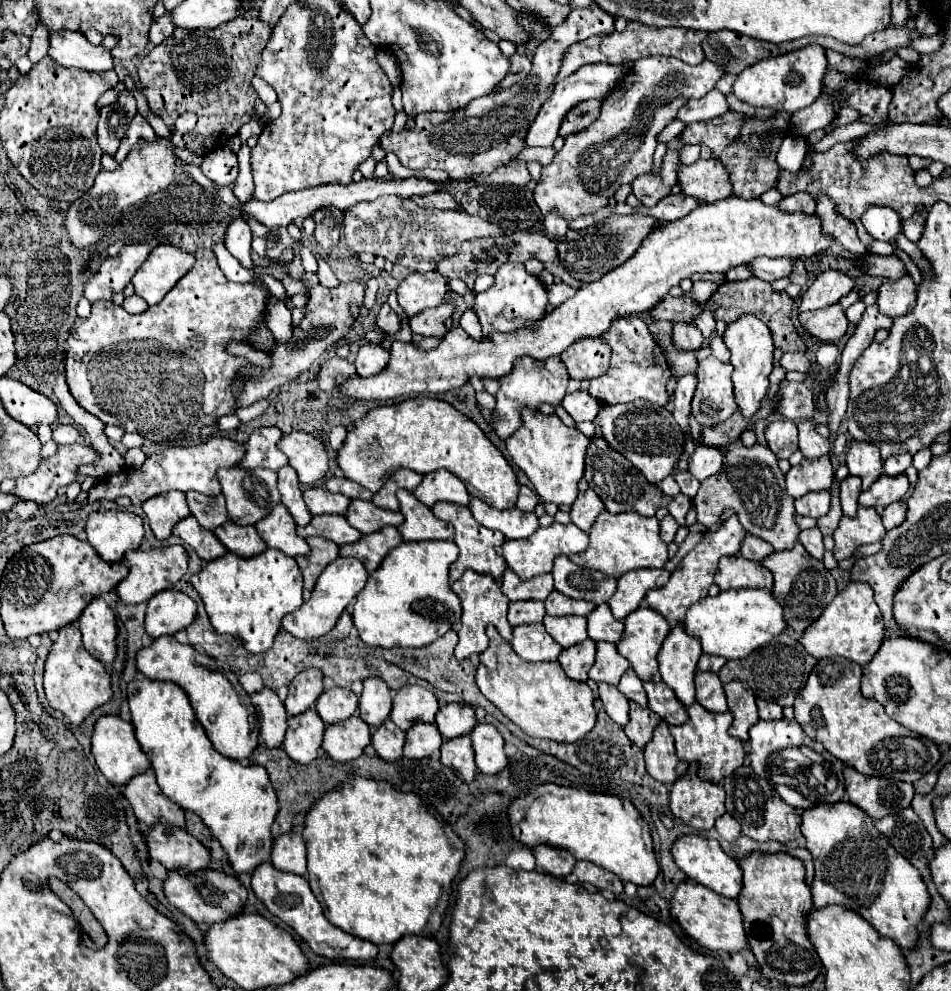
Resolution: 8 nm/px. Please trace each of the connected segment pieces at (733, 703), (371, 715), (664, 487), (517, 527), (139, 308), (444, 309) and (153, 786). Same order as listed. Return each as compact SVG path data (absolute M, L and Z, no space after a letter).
M728 682L724 686L726 698L728 698L728 708L734 716L734 722L730 726L730 736L746 742L748 740L748 730L750 726L758 720L758 710L754 702L754 692L746 682Z
M370 676L370 680L364 680L364 692L360 696L360 718L370 724L370 726L380 726L392 708L392 698L390 698L390 688L382 684L376 676Z
M669 475L664 480L656 484L656 487L665 495L670 495L672 497L675 497L677 494L680 493L680 487L674 480L673 475Z
M472 498L468 506L470 506L474 518L478 520L478 524L482 524L490 530L502 532L508 540L528 538L538 528L538 518L534 512L520 512L518 508L496 510L478 498Z
M134 294L134 296L130 296L130 298L124 300L124 308L126 308L128 312L132 312L132 314L142 314L142 312L148 310L148 304L146 304L144 298L140 298L140 296Z
M444 302L436 308L426 308L410 318L410 328L414 334L420 336L442 336L446 334L444 320L448 320L456 312L456 306L452 302Z
M152 772L130 778L124 786L124 796L142 824L152 826L156 822L168 822L180 828L184 826L184 810L162 794Z

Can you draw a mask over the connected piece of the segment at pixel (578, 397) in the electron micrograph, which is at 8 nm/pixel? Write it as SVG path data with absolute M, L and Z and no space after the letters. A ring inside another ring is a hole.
M576 390L576 392L564 396L562 408L576 422L586 422L586 420L594 420L596 418L596 414L600 410L600 402L594 396L590 396L586 390Z

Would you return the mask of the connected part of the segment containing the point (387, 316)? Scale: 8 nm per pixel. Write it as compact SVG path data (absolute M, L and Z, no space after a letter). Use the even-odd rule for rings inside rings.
M382 304L380 312L374 318L374 326L386 334L392 334L396 330L400 330L400 320L398 316L392 312L392 308L388 304Z

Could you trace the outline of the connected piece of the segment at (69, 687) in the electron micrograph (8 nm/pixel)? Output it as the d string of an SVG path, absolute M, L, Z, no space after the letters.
M74 624L62 626L62 630L58 630L58 640L52 642L52 650L46 658L44 690L48 704L54 710L60 710L68 720L68 724L74 726L78 726L96 706L102 706L112 698L110 674L106 666L102 666L100 660L96 660L84 650L80 640L80 630Z

